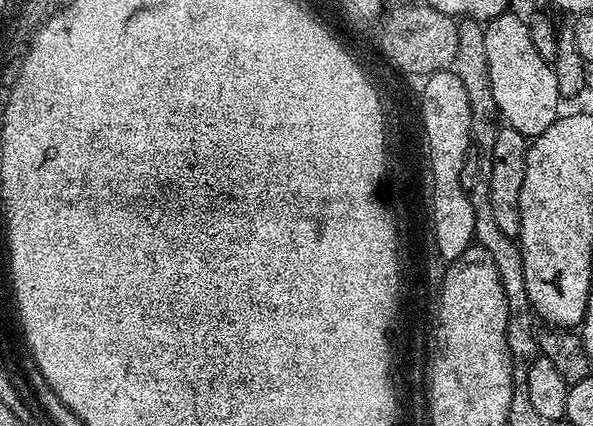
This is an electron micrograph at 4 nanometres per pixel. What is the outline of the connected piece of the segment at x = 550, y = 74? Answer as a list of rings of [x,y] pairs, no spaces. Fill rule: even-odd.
[[[505,10],[487,21],[484,37],[486,62],[490,62],[490,87],[494,90],[501,121],[529,138],[541,136],[562,112],[555,67],[534,50],[525,17],[515,16],[512,10]]]

